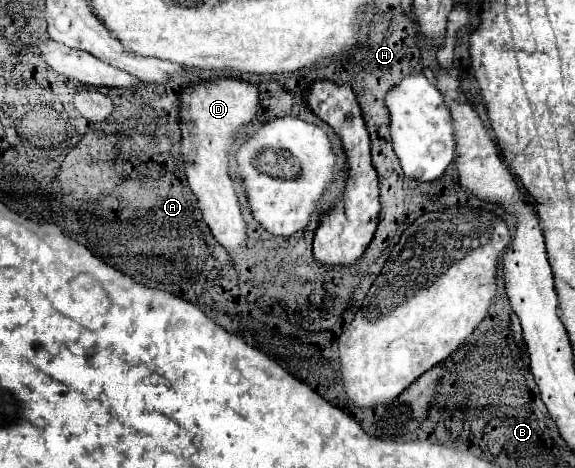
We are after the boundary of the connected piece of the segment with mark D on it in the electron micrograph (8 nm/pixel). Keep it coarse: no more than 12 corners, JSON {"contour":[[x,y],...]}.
{"contour":[[239,78],[179,94],[181,160],[225,250],[247,238],[229,178],[235,130],[257,114]]}

